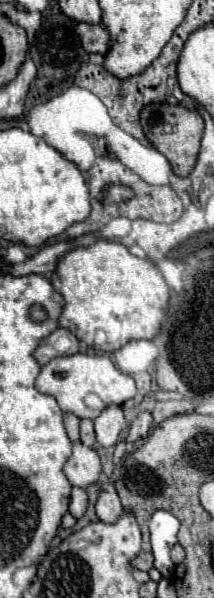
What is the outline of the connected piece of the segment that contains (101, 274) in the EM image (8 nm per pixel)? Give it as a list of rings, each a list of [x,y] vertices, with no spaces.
[[[98,240],[92,246],[80,246],[74,248],[74,252],[68,252],[58,262],[58,268],[50,276],[50,282],[58,292],[64,296],[64,310],[60,316],[60,326],[68,328],[78,340],[84,340],[90,348],[102,350],[102,352],[116,352],[130,340],[142,340],[142,338],[154,338],[162,322],[166,318],[166,310],[170,306],[170,286],[166,284],[162,272],[158,266],[148,258],[134,256],[124,244],[110,242],[110,240]]]

